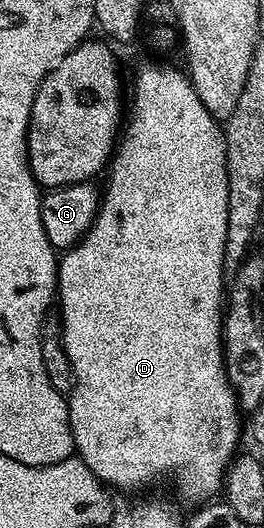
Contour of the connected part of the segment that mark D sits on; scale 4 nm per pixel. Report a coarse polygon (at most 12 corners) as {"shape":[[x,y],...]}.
{"shape":[[145,66],[60,255],[73,448],[204,504],[238,453],[227,152]]}

